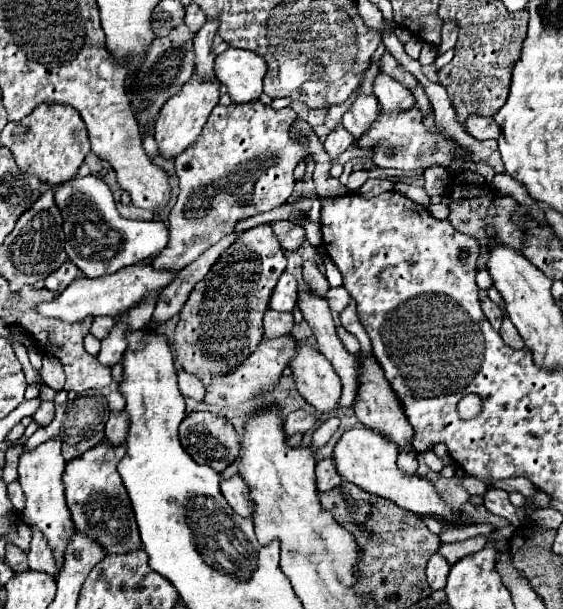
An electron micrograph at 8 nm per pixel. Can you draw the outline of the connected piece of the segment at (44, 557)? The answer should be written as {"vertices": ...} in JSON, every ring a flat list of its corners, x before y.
{"vertices":[[33,531,31,549,27,553,27,559,29,559,31,569,45,571,49,575,57,573,57,567,53,567,53,553,49,553,49,547,47,547,45,537,41,535,41,531]]}

